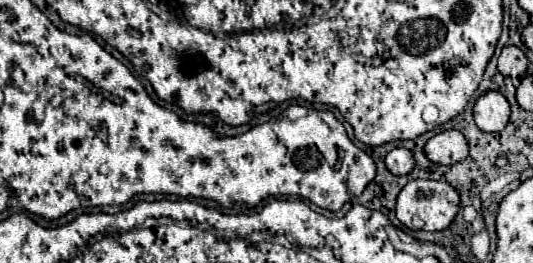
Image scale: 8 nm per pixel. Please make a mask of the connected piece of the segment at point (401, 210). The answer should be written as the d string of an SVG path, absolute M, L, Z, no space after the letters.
M414 179L414 181L406 183L406 187L400 191L398 203L396 203L396 215L408 229L418 229L414 225L414 217L420 217L424 223L420 229L442 231L454 221L458 211L460 211L460 195L458 195L458 191L454 191L454 187L450 187L450 183L446 183L442 179L440 181Z

